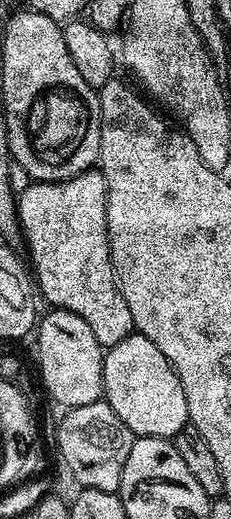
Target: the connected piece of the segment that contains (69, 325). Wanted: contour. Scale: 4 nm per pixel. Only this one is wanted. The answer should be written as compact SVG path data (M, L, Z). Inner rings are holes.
M52 308L48 313L41 315L38 327L35 329L36 336L36 360L40 363L40 380L48 391L48 396L56 404L61 404L61 409L77 408L78 406L90 406L90 402L101 399L104 395L104 354L105 347L94 338L94 330L78 318L70 310Z

